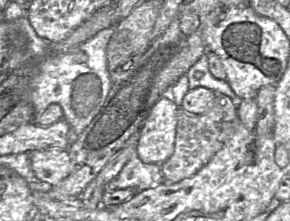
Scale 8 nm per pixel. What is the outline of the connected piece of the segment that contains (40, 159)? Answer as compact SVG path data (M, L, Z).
M67 149L35 150L29 153L29 159L35 177L52 187L59 184L72 171Z

